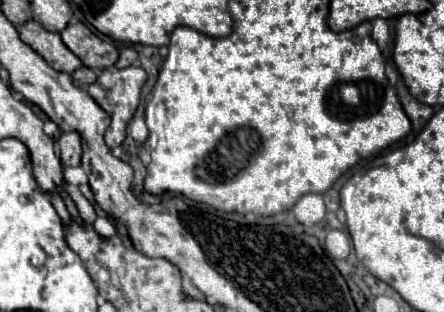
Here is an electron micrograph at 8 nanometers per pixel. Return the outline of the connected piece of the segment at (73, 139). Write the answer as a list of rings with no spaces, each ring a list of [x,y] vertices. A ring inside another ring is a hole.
[[[77,131],[61,133],[57,143],[61,147],[61,163],[63,165],[81,165],[81,137]]]

